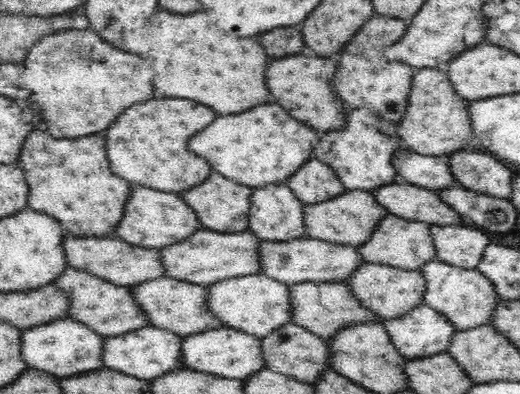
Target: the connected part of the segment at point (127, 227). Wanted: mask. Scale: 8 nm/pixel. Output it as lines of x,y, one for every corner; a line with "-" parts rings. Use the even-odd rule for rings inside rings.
134,185
124,203
124,212
114,229
114,237
142,248
159,249
183,241
199,228
203,228
202,223
177,193

